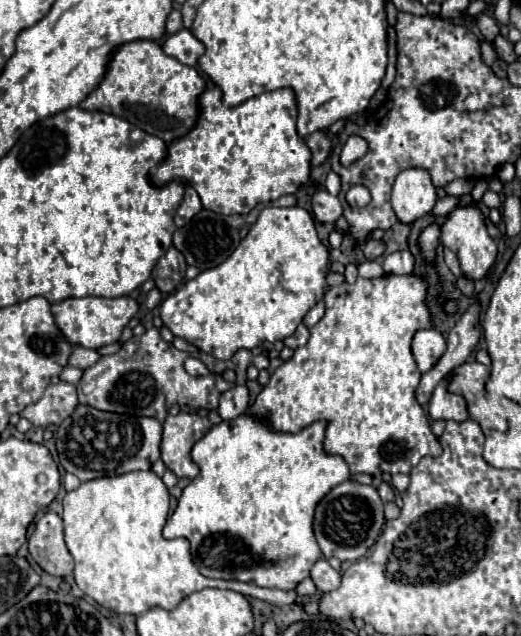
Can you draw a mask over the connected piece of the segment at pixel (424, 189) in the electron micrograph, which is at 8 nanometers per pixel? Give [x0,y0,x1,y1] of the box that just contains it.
[391,167,437,223]

